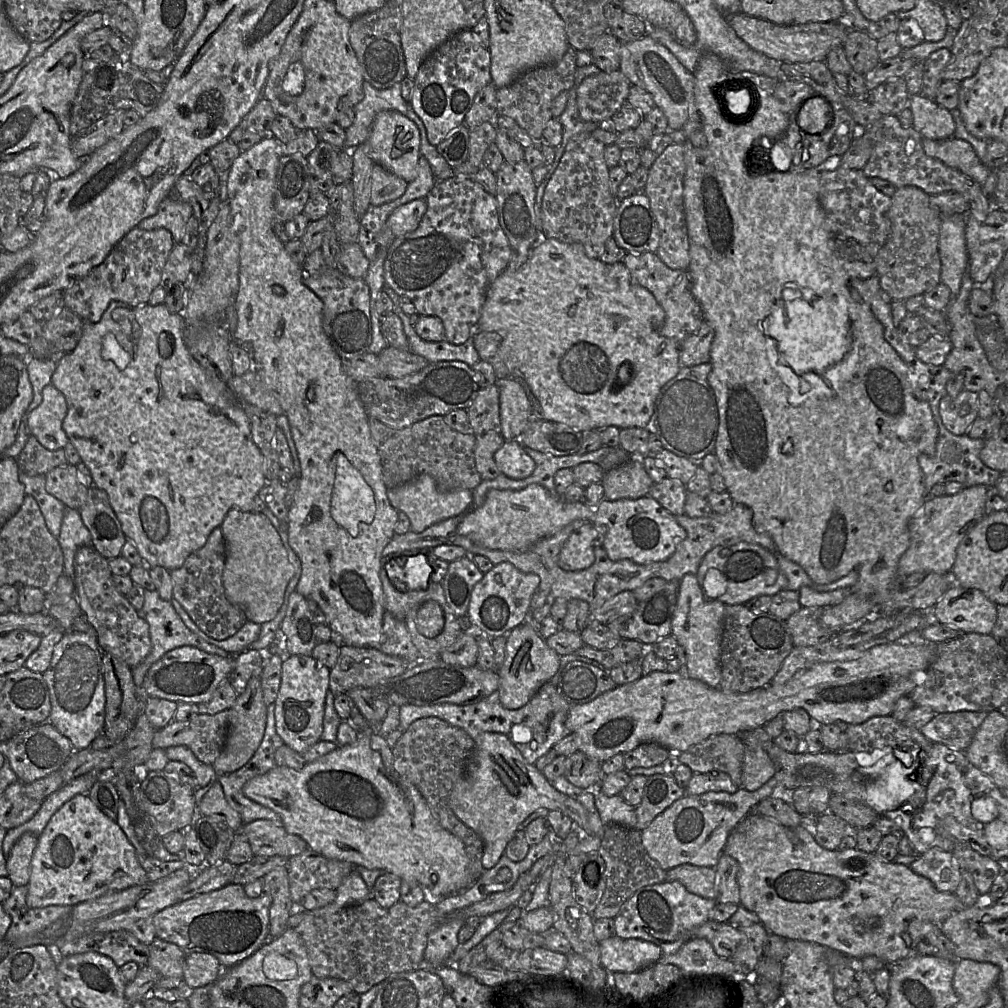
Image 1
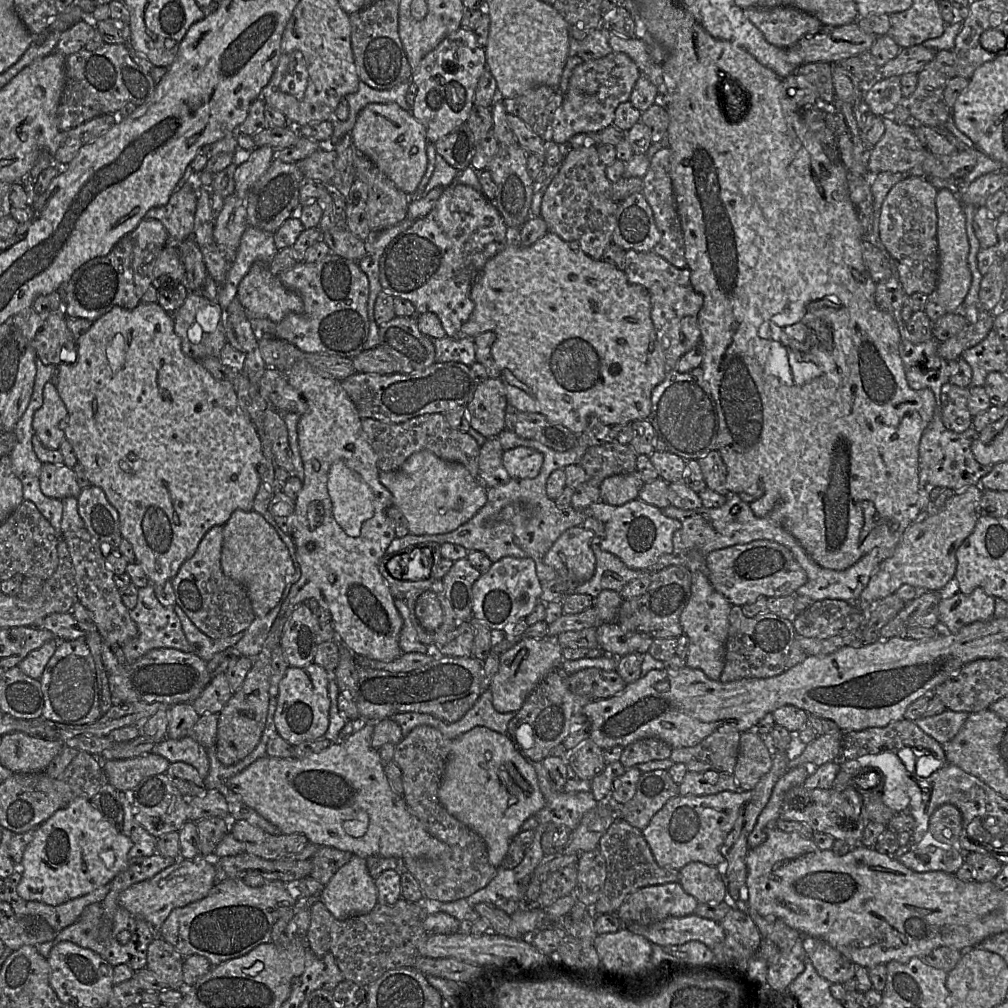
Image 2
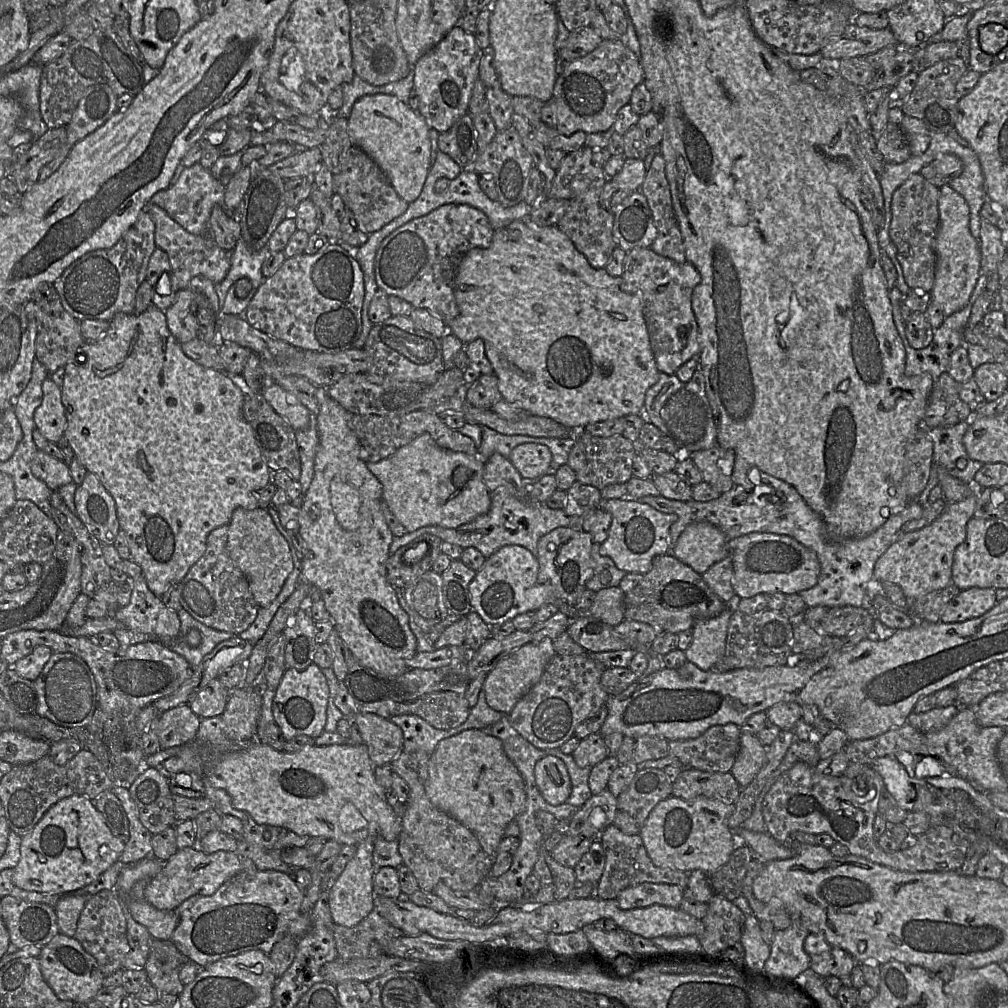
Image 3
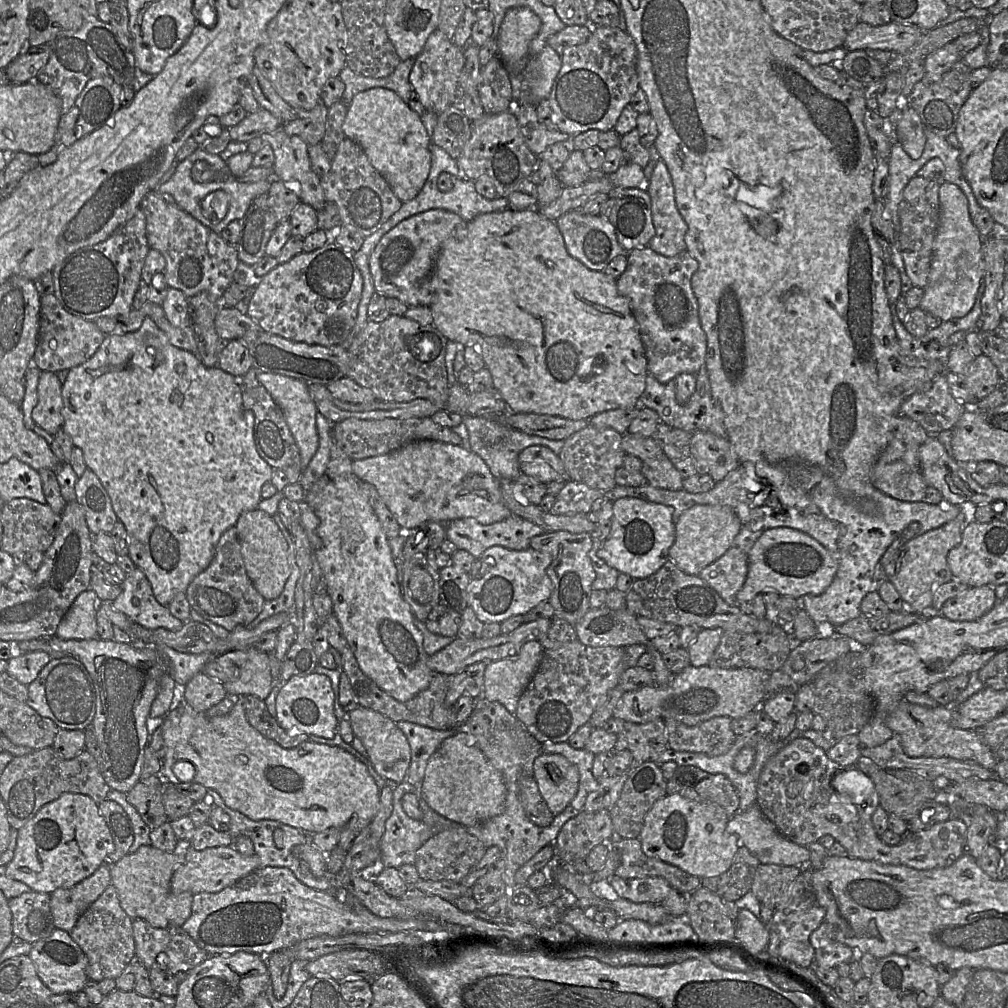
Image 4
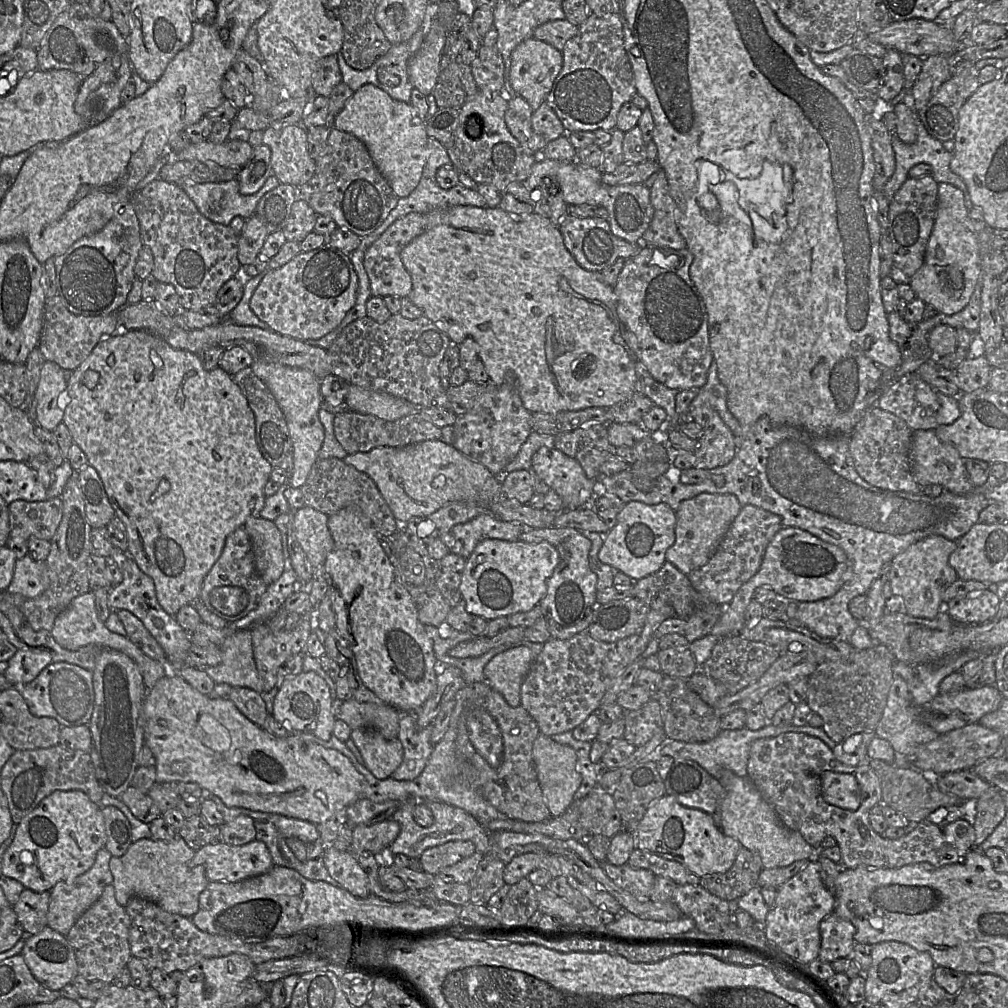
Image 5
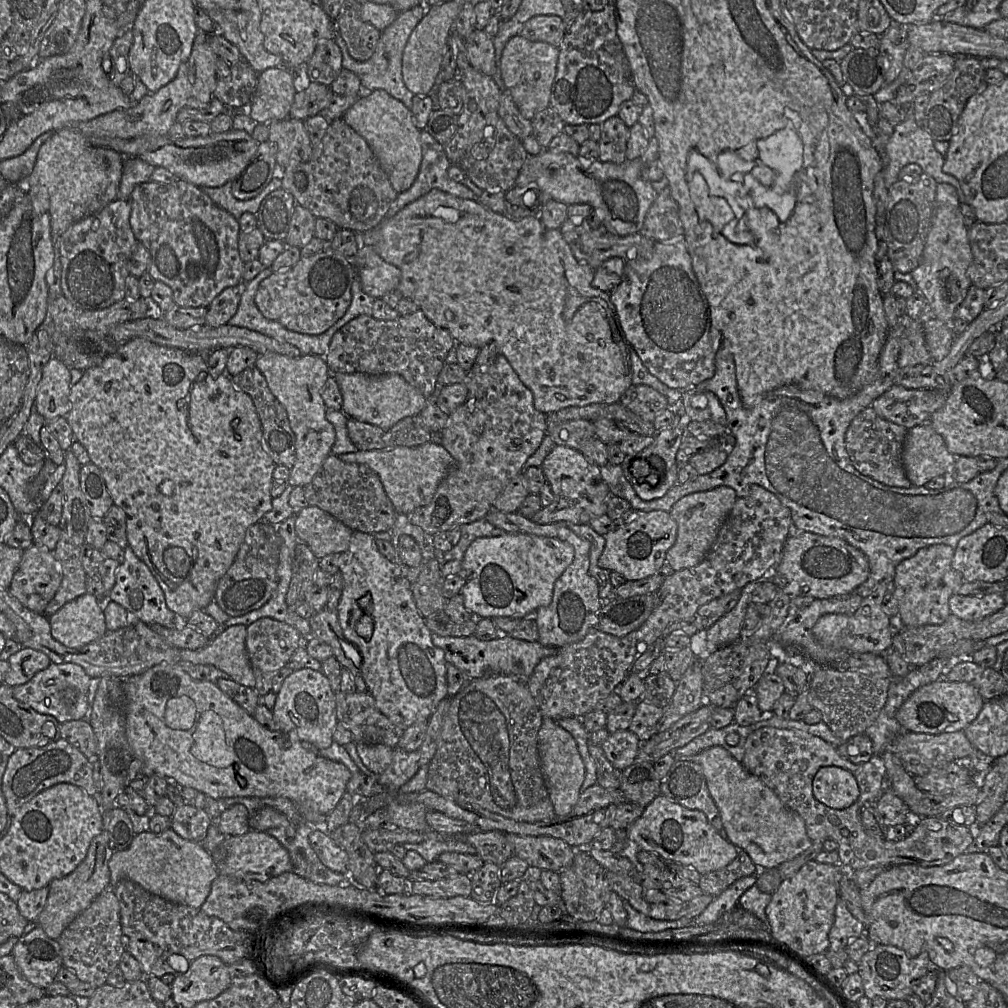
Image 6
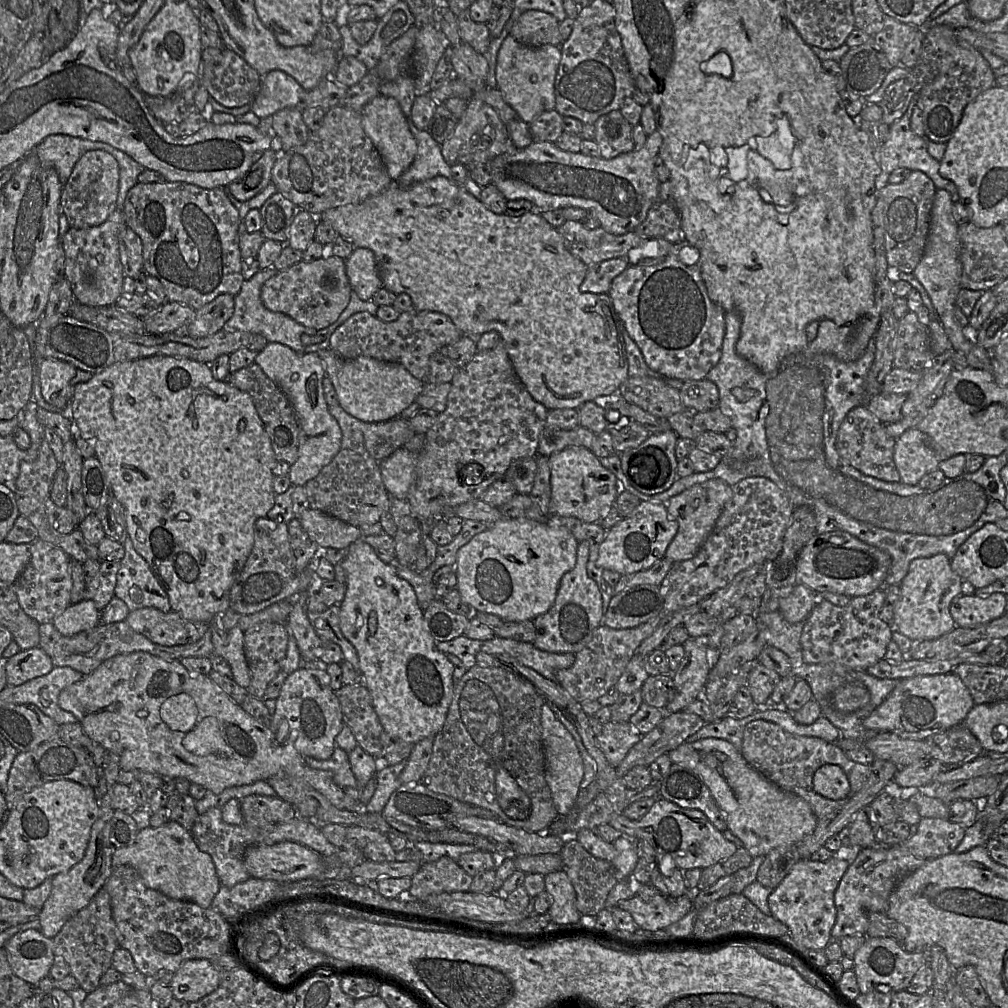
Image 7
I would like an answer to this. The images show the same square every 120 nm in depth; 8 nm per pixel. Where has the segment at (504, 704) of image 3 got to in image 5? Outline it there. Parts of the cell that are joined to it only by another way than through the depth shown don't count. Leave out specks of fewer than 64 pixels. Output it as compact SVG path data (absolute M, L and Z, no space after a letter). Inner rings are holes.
M516 645L494 656L485 666L485 682L499 692L511 707L521 704L521 685L534 655L526 645Z

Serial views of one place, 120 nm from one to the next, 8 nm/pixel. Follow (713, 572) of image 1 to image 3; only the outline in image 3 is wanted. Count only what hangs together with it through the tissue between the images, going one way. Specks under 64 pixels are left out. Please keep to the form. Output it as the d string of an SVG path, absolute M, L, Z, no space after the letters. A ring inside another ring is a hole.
M753 532L728 540L733 563L733 588L737 598L750 598L757 594L780 592L798 594L816 585L820 563L816 554L787 535Z

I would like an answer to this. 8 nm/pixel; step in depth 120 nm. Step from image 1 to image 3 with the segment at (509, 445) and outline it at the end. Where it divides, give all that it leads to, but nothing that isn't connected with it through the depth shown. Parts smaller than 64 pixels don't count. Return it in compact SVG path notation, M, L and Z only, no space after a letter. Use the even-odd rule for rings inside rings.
M524 443L511 451L509 461L525 481L535 481L550 472L552 454L545 445Z

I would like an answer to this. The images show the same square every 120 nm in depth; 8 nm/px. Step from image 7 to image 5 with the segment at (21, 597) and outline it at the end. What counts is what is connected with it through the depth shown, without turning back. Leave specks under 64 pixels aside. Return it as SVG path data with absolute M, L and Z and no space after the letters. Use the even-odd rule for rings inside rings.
M28 553L17 559L13 579L7 591L25 598L35 598L50 584L46 561L36 561Z

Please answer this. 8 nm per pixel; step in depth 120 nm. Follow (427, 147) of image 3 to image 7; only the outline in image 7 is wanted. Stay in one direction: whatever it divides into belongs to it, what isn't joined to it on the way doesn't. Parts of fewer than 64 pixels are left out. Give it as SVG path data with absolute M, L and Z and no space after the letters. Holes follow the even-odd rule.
M378 95L367 103L361 111L361 123L366 135L381 156L386 171L393 181L406 171L417 154L417 141L410 131L406 116L398 101L392 97Z

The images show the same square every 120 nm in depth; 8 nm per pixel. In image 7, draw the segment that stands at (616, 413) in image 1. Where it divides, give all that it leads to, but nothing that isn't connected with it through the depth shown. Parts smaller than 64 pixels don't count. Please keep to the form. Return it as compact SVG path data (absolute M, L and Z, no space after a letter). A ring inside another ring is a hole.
M443 176L415 183L408 188L400 188L395 181L378 195L369 197L360 204L349 204L324 211L318 220L329 223L338 235L350 240L355 248L367 248L375 256L378 274L382 287L398 295L406 293L416 310L434 311L448 316L462 334L478 337L486 332L499 333L505 343L506 350L513 367L532 398L552 409L578 409L588 401L603 402L618 394L620 386L628 379L628 360L626 356L624 337L613 319L614 307L608 293L583 293L580 285L585 279L588 267L573 256L565 247L562 236L551 226L541 213L534 210L520 217L508 214L495 214L487 209L482 202L469 193L464 186Z

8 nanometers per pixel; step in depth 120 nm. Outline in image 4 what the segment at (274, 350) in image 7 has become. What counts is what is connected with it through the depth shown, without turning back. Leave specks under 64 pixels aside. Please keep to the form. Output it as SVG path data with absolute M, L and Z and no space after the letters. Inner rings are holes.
M260 370L257 371L256 377L284 412L289 429L298 446L301 466L304 470L319 446L319 436L316 425L316 414L318 410L310 396L308 384L296 378L281 374L262 372Z

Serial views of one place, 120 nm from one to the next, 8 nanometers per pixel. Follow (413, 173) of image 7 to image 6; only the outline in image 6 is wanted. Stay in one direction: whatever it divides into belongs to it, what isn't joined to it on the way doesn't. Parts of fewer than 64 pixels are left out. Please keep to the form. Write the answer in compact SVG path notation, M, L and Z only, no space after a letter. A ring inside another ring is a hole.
M425 129L420 132L422 161L418 175L412 186L398 193L390 206L386 218L391 218L406 205L424 196L432 189L438 189L453 196L477 201L479 198L463 183L455 182L448 176L452 163L444 147L439 144Z

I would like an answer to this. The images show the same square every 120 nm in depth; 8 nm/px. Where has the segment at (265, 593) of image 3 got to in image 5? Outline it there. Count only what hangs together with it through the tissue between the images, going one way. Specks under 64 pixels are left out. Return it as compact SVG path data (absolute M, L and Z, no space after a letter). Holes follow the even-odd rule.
M261 516L249 517L243 527L252 542L255 568L263 581L270 585L284 571L281 532L272 520Z

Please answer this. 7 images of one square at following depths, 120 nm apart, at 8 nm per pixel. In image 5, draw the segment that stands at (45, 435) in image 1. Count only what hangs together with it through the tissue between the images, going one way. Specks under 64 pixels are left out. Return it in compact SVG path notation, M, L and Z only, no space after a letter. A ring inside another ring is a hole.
M45 361L35 392L37 424L53 432L58 424L63 423L67 396L64 370L54 362Z

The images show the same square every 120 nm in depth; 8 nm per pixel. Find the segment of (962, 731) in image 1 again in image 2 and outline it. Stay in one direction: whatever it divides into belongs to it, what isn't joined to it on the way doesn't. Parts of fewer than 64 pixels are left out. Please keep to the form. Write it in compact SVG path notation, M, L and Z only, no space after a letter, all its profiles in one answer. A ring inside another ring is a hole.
M947 709L934 716L920 717L914 722L927 735L944 745L958 734L968 716L967 712L955 712Z

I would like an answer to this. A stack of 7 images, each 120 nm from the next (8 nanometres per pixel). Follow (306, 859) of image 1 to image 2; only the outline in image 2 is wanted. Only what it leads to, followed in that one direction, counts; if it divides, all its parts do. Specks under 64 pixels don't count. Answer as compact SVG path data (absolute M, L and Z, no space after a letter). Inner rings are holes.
M319 847L311 858L313 869L309 876L325 886L336 872L350 861L352 856L351 852L334 847Z

